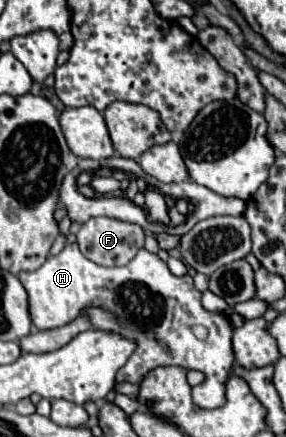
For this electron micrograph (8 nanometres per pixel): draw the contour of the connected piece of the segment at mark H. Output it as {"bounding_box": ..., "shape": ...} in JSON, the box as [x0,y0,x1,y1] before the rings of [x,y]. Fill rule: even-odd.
{"bounding_box":[19,243,233,409],"shape":[[[67,243],[59,255],[51,255],[37,271],[23,271],[19,273],[19,281],[23,283],[27,295],[29,295],[29,315],[37,329],[55,329],[69,321],[73,321],[79,313],[87,313],[93,319],[93,327],[121,333],[123,337],[135,339],[137,349],[129,357],[129,361],[119,369],[117,381],[119,383],[139,383],[151,369],[155,367],[167,367],[167,365],[179,365],[183,369],[197,369],[205,375],[205,380],[192,388],[192,399],[195,405],[203,409],[217,409],[225,405],[225,383],[231,377],[233,369],[233,347],[231,347],[231,335],[233,327],[229,317],[205,311],[201,305],[201,291],[195,289],[191,275],[175,277],[167,263],[161,261],[155,253],[149,253],[147,249],[141,249],[127,265],[123,267],[103,267],[93,261],[89,261],[77,247],[77,243]],[[202,326],[207,335],[193,335],[193,327]]]}

